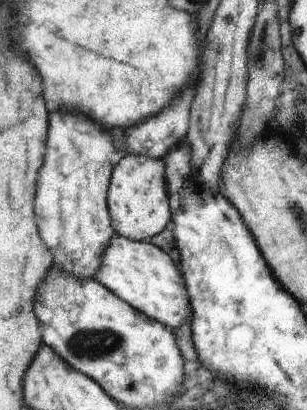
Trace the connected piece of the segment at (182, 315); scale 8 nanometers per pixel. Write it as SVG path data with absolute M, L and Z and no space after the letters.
M115 235L105 252L103 267L96 275L106 289L143 312L152 320L160 321L170 330L178 330L182 322L191 322L193 304L189 298L185 277L178 271L172 257L149 242L134 241Z

